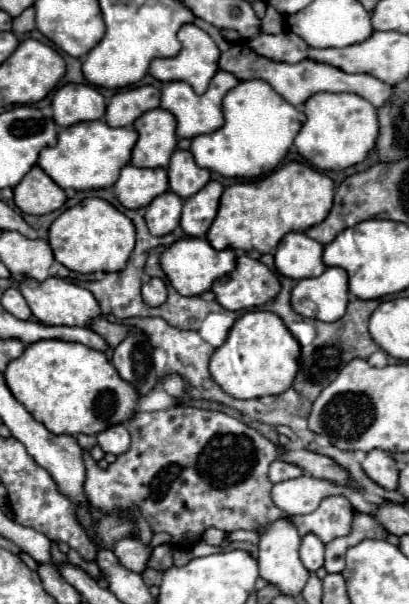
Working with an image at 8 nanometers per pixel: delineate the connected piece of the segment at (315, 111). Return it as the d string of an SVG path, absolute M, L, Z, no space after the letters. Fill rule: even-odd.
M315 93L303 103L307 117L295 137L299 155L323 171L341 171L367 157L377 139L377 109L355 93Z

